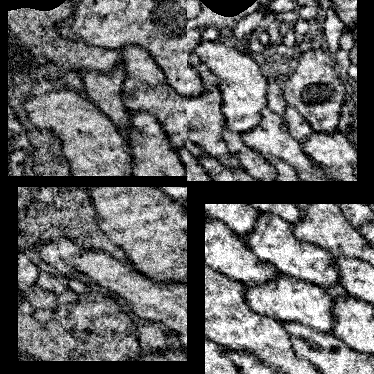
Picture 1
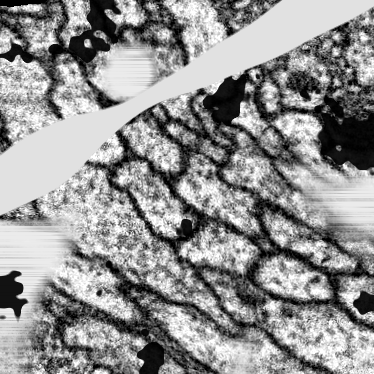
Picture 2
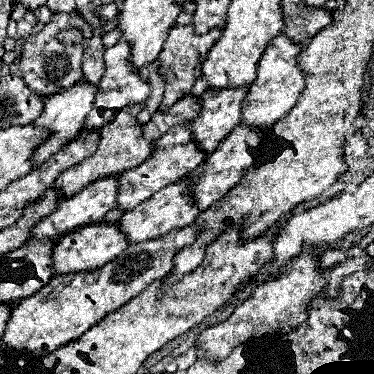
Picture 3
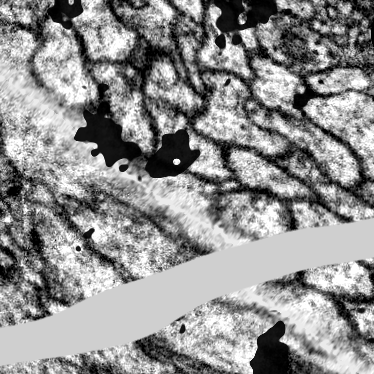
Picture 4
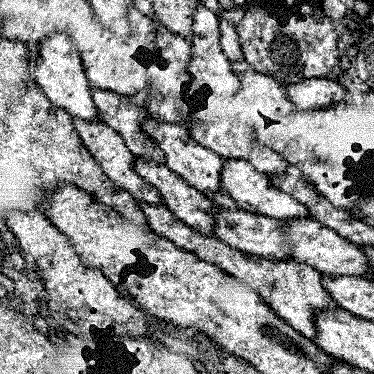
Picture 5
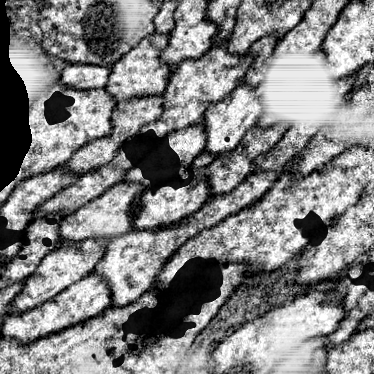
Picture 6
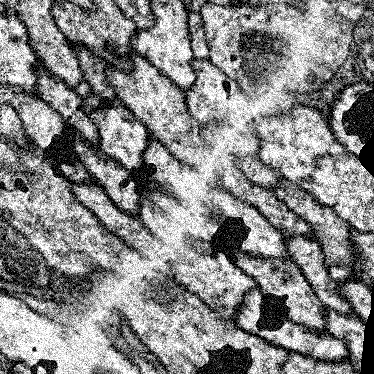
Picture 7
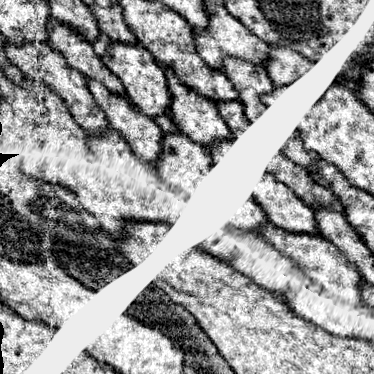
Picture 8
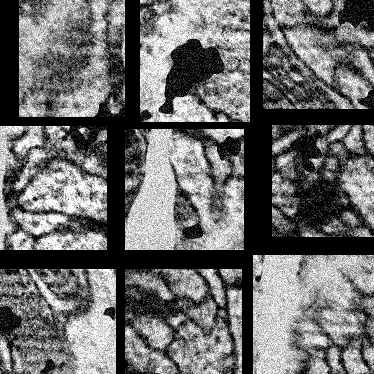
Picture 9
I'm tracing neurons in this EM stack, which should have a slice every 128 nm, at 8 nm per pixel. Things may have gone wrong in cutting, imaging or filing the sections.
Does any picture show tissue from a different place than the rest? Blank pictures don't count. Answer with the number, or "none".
9

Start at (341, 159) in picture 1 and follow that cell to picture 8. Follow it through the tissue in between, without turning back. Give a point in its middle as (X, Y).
(225, 38)

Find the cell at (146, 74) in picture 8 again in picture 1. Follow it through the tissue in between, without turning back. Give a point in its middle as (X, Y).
(273, 240)

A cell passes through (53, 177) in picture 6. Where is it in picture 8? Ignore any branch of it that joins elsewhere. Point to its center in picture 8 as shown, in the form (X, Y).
(372, 220)

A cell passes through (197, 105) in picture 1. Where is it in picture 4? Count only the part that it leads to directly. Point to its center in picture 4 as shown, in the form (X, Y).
(154, 23)

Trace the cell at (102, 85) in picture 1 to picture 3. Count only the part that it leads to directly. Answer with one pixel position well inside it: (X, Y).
(300, 23)

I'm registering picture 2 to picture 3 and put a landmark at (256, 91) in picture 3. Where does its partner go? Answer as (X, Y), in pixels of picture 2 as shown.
(78, 89)

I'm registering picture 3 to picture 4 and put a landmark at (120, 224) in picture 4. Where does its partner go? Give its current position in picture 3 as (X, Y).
(261, 218)

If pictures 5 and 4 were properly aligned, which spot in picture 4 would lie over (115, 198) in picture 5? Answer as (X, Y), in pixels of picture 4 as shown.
(112, 183)

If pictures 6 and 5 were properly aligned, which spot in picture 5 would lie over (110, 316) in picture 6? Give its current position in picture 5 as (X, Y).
(294, 336)

